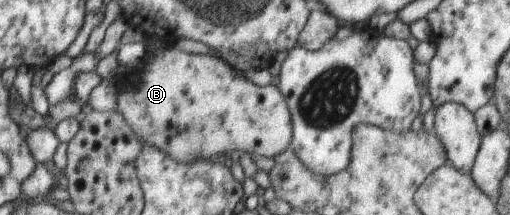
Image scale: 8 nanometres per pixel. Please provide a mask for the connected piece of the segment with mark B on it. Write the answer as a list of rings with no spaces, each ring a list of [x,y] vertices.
[[[168,46],[162,49],[161,52],[158,52],[156,56],[152,56],[152,58],[147,56],[144,62],[138,64],[133,71],[134,72],[130,72],[130,74],[126,74],[126,76],[116,72],[113,78],[116,84],[118,84],[118,90],[120,90],[120,96],[118,96],[118,102],[116,102],[116,112],[122,114],[124,120],[126,120],[126,124],[128,124],[130,130],[134,132],[136,140],[139,140],[142,144],[150,144],[150,146],[154,146],[154,148],[166,152],[170,158],[174,158],[174,160],[180,162],[180,164],[184,164],[184,162],[194,162],[194,160],[212,160],[215,156],[221,156],[223,158],[226,154],[232,156],[232,152],[235,151],[238,151],[239,154],[246,154],[246,152],[248,152],[250,156],[254,153],[266,158],[276,158],[278,154],[282,154],[282,152],[286,152],[286,150],[290,149],[292,142],[292,116],[290,116],[290,109],[279,87],[272,85],[272,83],[266,86],[258,86],[249,81],[244,75],[235,77],[234,68],[222,57],[218,58],[218,56],[211,54],[192,54]]]

